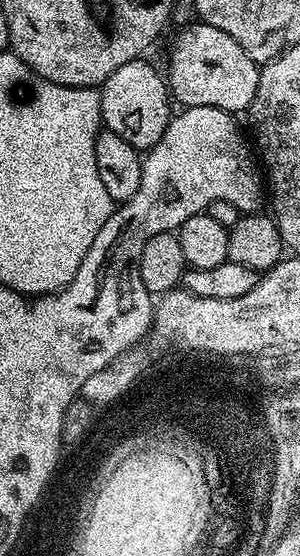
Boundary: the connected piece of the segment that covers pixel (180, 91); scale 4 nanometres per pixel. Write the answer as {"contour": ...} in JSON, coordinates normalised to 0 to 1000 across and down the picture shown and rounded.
{"contour":[[[650,41],[630,52],[613,52],[587,67],[573,81],[573,104],[553,122],[553,144],[570,173],[587,174],[613,192],[713,192],[777,207],[810,205],[840,189],[847,171],[860,164],[860,142],[867,140],[870,119],[753,56],[727,56],[727,49],[700,49],[677,41]]]}

